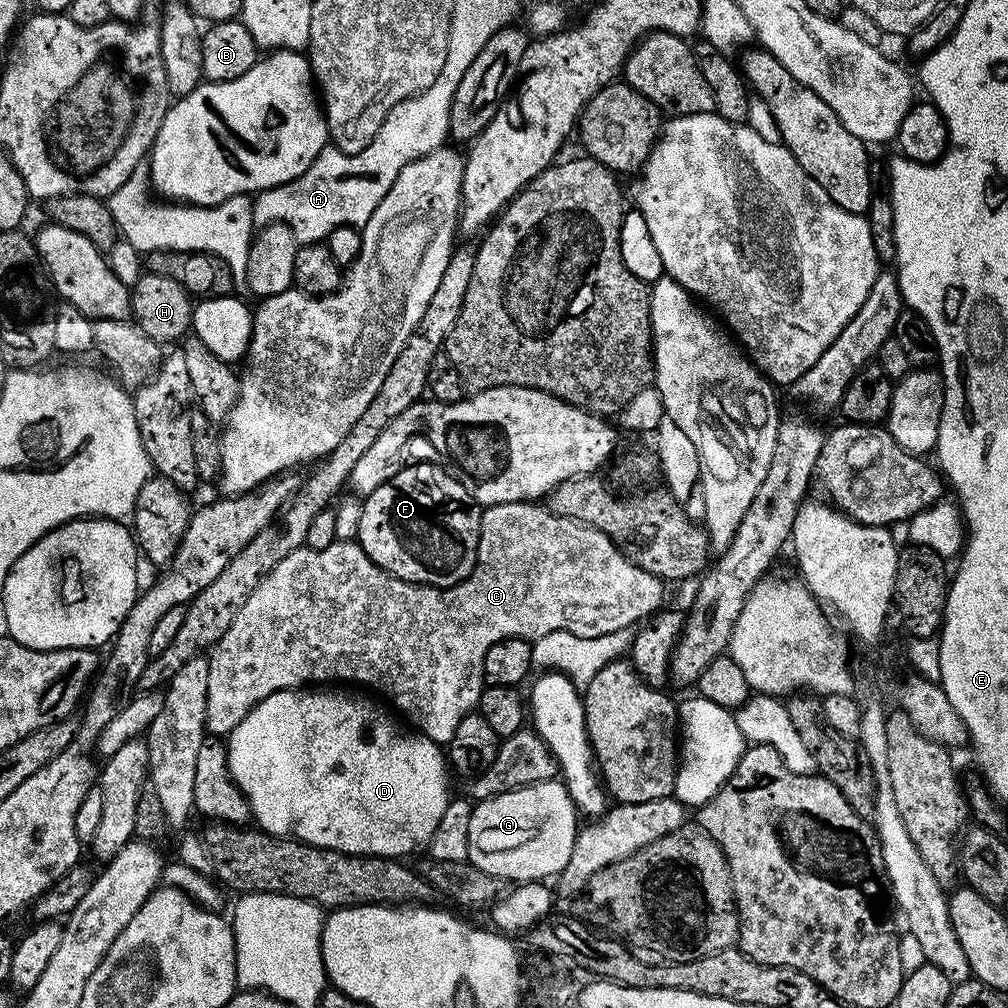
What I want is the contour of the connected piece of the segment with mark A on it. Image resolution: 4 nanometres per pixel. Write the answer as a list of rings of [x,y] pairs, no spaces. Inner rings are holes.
[[[444,76],[434,78],[434,82],[430,82],[430,86],[426,86],[426,90],[422,90],[416,96],[398,101],[394,110],[390,110],[390,114],[386,114],[382,126],[378,126],[378,134],[374,134],[374,138],[366,146],[366,150],[362,150],[358,154],[346,154],[337,148],[325,146],[318,154],[318,158],[314,158],[314,162],[310,162],[310,166],[301,176],[285,184],[267,188],[265,192],[255,193],[252,200],[253,225],[257,229],[262,229],[269,228],[272,224],[284,224],[294,234],[297,245],[323,241],[330,234],[330,230],[334,230],[338,226],[347,224],[363,226],[370,218],[370,214],[374,214],[374,210],[378,210],[378,202],[382,202],[382,198],[386,198],[386,190],[390,190],[390,186],[394,186],[394,178],[398,178],[398,174],[402,174],[402,166],[445,147],[446,141],[449,139],[451,102],[454,101],[454,94],[459,84],[456,78],[448,79]]]

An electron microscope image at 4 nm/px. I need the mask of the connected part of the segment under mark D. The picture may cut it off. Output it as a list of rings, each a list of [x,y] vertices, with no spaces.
[[[288,688],[284,692],[270,694],[262,702],[258,702],[234,726],[234,730],[226,737],[228,745],[228,765],[234,782],[242,790],[246,802],[250,802],[250,810],[255,827],[271,836],[282,836],[300,840],[304,844],[313,844],[319,848],[329,848],[335,852],[347,852],[349,856],[391,856],[393,858],[408,858],[411,852],[423,849],[430,842],[434,830],[438,827],[442,813],[446,811],[450,799],[448,793],[448,776],[450,768],[446,763],[445,753],[441,745],[435,744],[427,736],[421,736],[415,730],[407,727],[399,728],[378,705],[356,692],[312,692],[316,690],[297,690]]]

